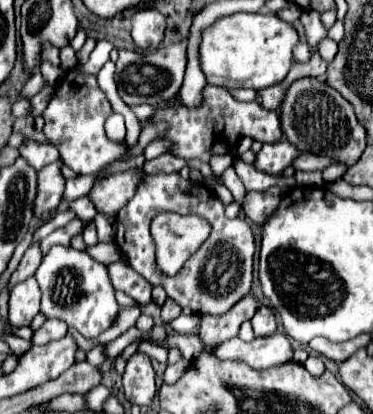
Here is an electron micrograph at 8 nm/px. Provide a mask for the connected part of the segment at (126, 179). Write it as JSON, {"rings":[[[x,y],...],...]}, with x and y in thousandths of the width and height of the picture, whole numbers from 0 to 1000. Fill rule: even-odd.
{"rings":[[[349,406],[338,415],[311,415],[284,425],[273,440],[247,449],[241,478],[279,522],[311,522],[311,512],[365,469],[386,425],[381,406]]]}

